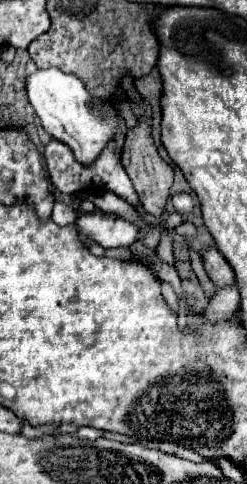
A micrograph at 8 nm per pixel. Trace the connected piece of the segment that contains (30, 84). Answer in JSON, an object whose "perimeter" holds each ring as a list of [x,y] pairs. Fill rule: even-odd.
{"perimeter":[[[57,68],[37,70],[25,78],[25,88],[29,96],[29,104],[41,120],[41,126],[55,138],[71,146],[73,154],[81,164],[91,164],[101,148],[115,136],[117,130],[117,112],[109,110],[107,102],[93,98],[83,82],[75,76],[69,76]]]}

